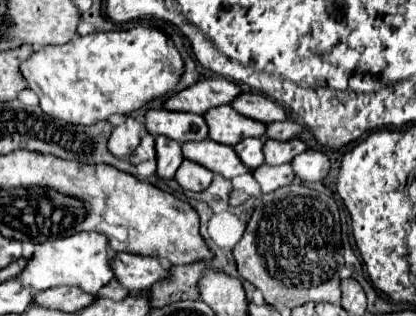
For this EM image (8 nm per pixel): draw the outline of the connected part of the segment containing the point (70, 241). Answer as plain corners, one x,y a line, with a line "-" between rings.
79,232
59,240
35,244
35,250
27,260
23,274
19,274
19,282
23,282
23,286
31,286
33,290
47,290
55,286
79,286
89,294
97,294
101,286
113,280
109,256
111,248
107,246
107,238
99,232

